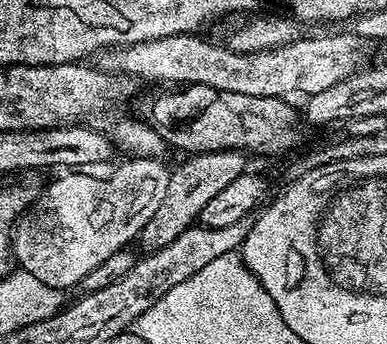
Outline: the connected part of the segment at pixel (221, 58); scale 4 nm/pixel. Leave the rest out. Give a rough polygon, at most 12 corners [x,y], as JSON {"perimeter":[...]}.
{"perimeter":[[175,34],[100,51],[137,80],[288,98],[346,80],[369,43],[302,36],[243,54]]}

